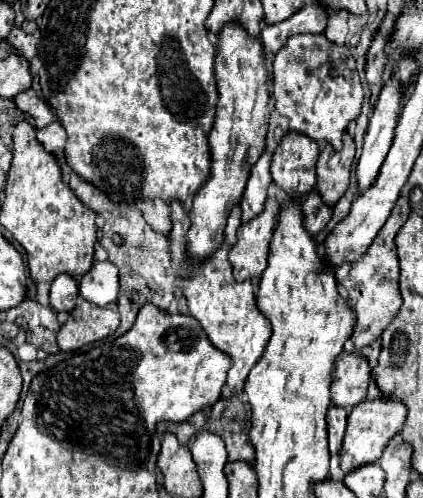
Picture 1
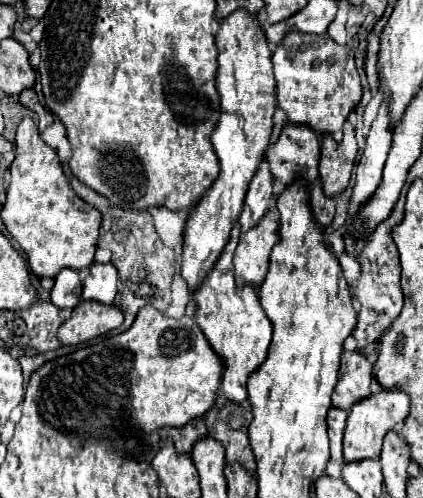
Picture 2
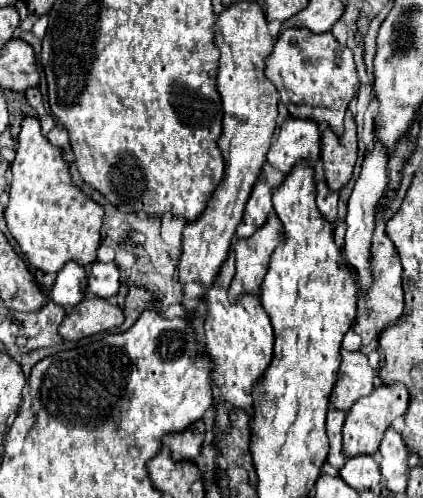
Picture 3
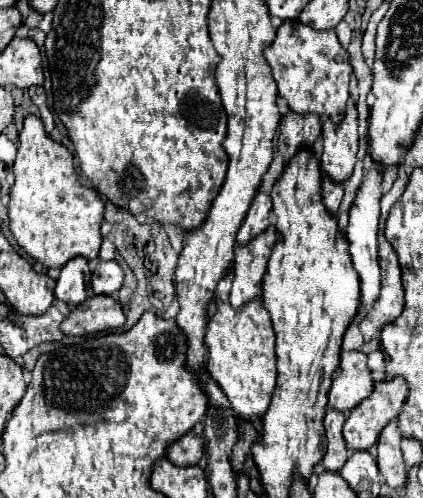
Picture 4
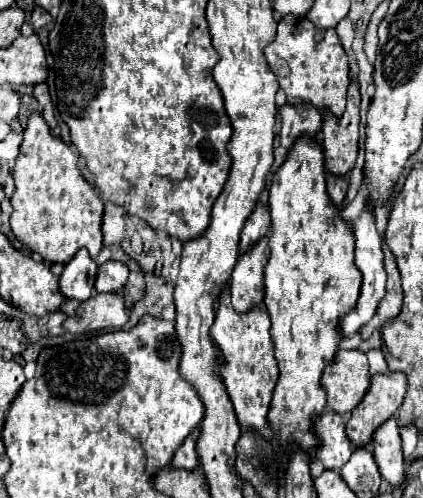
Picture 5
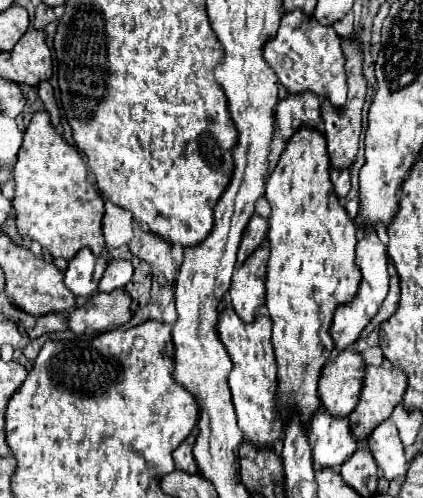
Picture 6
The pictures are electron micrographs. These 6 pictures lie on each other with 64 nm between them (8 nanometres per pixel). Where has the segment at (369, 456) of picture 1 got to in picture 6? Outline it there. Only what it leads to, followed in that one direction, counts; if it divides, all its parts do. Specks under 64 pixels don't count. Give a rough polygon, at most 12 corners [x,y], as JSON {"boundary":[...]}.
{"boundary":[[366,366],[360,402],[348,416],[366,440],[402,402],[402,370]]}

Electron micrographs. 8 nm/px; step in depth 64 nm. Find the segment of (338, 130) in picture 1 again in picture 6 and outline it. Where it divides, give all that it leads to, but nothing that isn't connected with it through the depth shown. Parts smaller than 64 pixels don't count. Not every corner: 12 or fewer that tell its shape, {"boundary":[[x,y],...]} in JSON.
{"boundary":[[284,13],[264,46],[288,94],[346,104],[344,54],[332,26]]}

